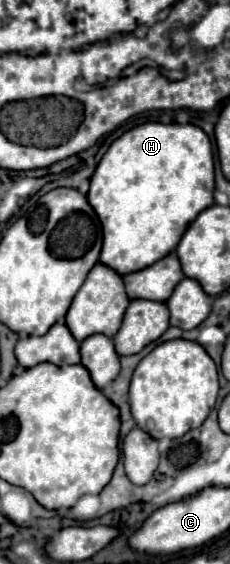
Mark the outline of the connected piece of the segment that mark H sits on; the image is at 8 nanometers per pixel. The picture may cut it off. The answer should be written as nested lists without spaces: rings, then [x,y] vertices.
[[[148,121],[118,137],[98,163],[92,179],[88,201],[102,221],[102,255],[100,261],[118,275],[126,275],[172,253],[198,213],[214,203],[214,157],[208,135],[192,123],[154,123]]]

